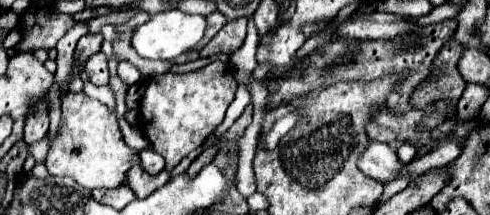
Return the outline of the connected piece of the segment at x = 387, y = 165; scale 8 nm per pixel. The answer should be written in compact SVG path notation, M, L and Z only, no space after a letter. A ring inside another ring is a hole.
M371 139L371 145L359 157L359 169L365 175L369 175L381 183L393 181L399 175L401 167L403 165L399 163L395 149L389 147L387 143L379 143L375 139Z

